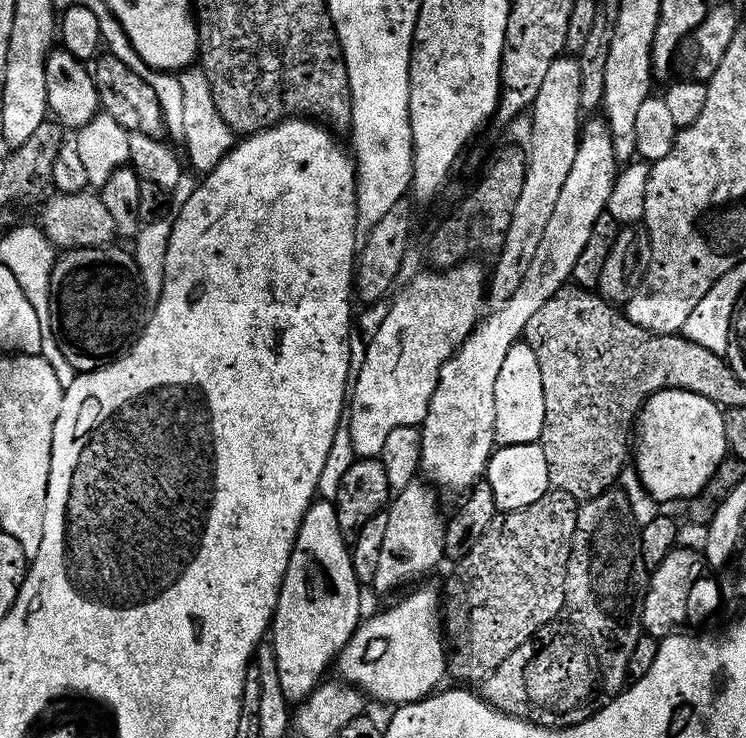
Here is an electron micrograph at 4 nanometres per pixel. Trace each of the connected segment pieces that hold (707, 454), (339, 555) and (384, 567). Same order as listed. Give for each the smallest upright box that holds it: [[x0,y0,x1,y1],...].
[[634,388,729,505],[270,499,362,702],[371,482,446,592]]

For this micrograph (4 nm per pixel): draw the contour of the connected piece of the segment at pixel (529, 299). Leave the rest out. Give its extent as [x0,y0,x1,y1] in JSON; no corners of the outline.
[420,118,618,493]

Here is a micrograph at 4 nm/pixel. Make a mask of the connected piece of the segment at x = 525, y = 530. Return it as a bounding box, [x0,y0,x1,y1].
[442,491,580,680]

